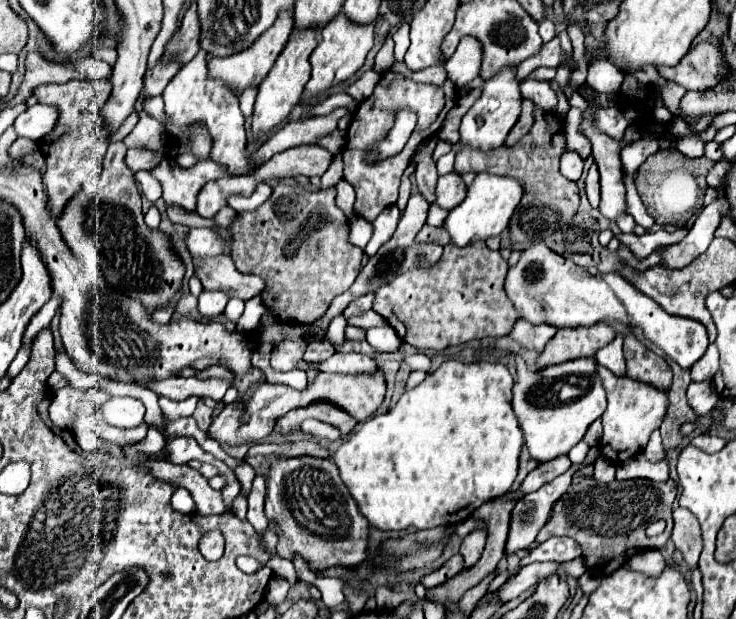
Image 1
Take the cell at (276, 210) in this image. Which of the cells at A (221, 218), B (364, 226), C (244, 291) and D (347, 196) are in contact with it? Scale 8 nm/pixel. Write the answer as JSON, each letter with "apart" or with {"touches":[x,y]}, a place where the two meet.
{"A":{"touches":[233,220]},"B":{"touches":[349,236]},"C":{"touches":[248,274]},"D":{"touches":[337,203]}}

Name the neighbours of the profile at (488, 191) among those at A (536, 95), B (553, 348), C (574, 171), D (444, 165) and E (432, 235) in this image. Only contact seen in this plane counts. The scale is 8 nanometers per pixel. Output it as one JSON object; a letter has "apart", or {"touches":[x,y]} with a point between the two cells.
{"A":"apart","B":"apart","C":"apart","D":"apart","E":{"touches":[447,233]}}

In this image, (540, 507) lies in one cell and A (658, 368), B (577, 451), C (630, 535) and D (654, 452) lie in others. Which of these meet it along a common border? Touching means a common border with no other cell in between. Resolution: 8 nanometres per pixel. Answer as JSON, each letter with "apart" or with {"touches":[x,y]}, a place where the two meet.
{"A":"apart","B":{"touches":[584,458]},"C":{"touches":[550,512]},"D":"apart"}

